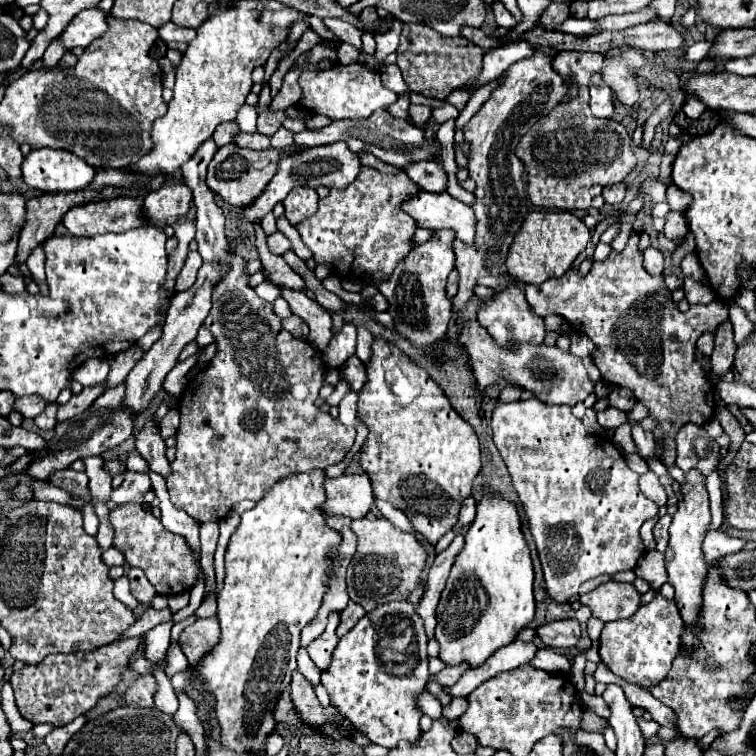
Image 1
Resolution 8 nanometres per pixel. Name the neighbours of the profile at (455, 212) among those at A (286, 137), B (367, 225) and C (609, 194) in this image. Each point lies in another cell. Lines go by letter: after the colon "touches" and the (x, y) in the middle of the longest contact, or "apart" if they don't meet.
A: apart
B: touches (407, 212)
C: apart

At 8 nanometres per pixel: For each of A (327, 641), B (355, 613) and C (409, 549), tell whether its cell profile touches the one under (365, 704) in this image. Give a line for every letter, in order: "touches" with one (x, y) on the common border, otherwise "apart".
A: touches (332, 655)
B: touches (353, 626)
C: touches (386, 602)

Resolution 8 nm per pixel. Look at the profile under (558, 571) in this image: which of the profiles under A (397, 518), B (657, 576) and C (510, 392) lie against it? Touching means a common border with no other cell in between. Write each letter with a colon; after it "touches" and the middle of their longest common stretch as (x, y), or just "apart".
A: apart
B: touches (639, 560)
C: touches (508, 402)

